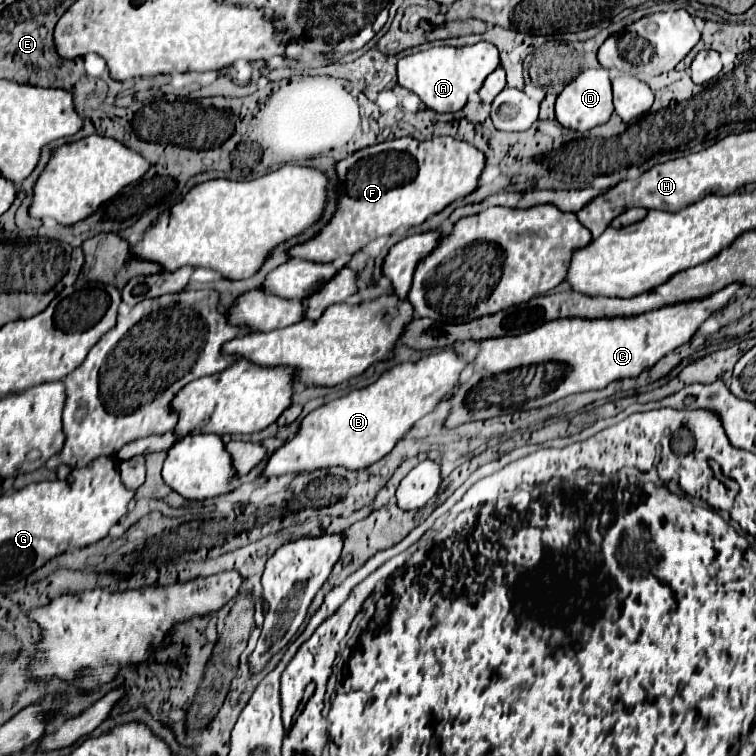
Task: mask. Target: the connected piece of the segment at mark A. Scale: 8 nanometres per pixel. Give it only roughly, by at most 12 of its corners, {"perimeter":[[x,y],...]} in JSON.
{"perimeter":[[485,41],[397,63],[401,87],[437,113],[459,111],[501,59]]}

